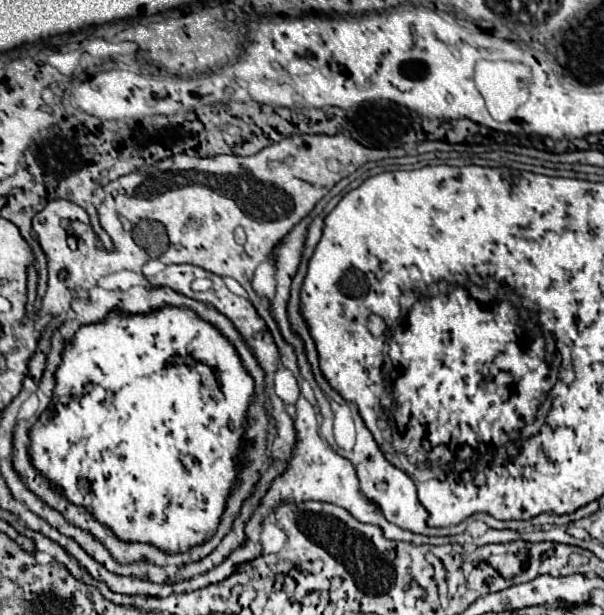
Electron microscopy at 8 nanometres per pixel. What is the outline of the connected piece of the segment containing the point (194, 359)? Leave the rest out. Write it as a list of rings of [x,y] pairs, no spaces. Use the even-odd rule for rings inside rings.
[[[163,307],[157,313],[133,315],[133,317],[111,313],[105,321],[97,325],[85,325],[75,333],[71,345],[63,353],[63,363],[57,369],[55,377],[57,377],[57,385],[55,385],[51,407],[41,415],[41,419],[35,423],[31,431],[33,465],[39,471],[43,471],[43,475],[53,485],[61,487],[71,503],[87,507],[101,523],[111,527],[119,539],[153,543],[169,553],[187,551],[189,547],[209,539],[217,529],[219,517],[225,509],[225,499],[235,483],[237,447],[245,429],[245,413],[253,397],[253,379],[243,369],[241,361],[235,359],[233,345],[211,323],[199,319],[191,309]]]

